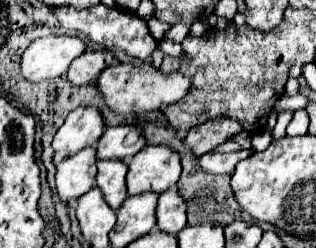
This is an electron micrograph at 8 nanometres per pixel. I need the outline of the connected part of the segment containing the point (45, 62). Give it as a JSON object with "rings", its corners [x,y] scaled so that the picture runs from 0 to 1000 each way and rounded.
{"rings":[[[149,145],[117,153],[66,226],[60,290],[92,331],[136,331],[187,315],[218,258],[256,226],[269,177],[244,145]]]}

